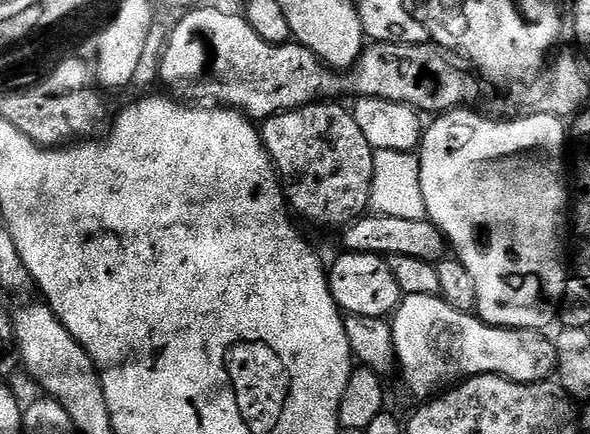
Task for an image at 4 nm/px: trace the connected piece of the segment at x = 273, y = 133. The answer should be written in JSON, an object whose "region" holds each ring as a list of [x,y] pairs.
{"region":[[[318,102],[305,104],[290,112],[271,116],[260,125],[261,143],[277,167],[277,178],[285,191],[285,199],[298,217],[313,224],[326,224],[329,228],[344,229],[361,219],[370,211],[371,182],[373,181],[373,153],[359,122],[355,122],[352,111],[341,102]]]}

